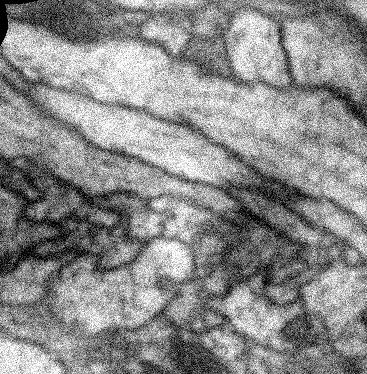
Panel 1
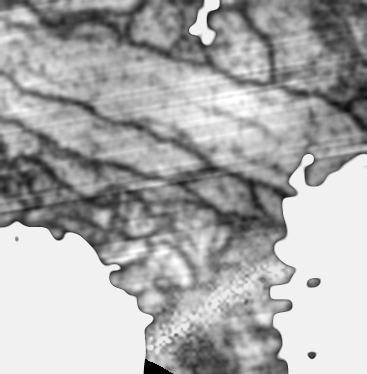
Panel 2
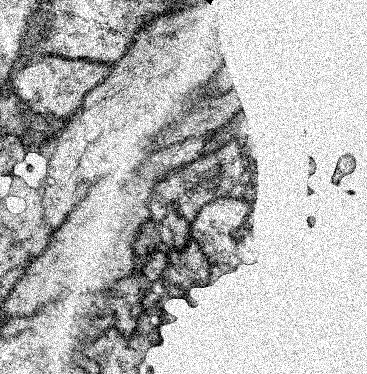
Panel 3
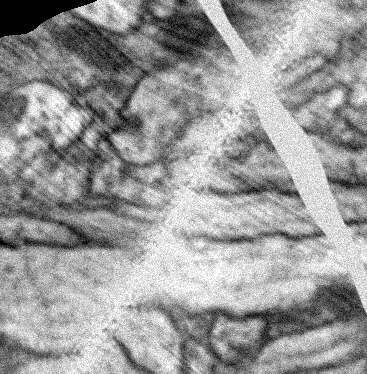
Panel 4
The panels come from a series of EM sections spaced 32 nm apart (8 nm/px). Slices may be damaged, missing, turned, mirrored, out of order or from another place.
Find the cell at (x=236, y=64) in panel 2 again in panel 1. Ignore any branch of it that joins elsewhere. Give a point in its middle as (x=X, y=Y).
(x=256, y=55)

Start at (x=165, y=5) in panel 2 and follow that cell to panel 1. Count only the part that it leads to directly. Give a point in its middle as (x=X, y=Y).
(x=174, y=36)

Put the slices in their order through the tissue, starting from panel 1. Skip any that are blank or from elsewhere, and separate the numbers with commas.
1, 3, 4, 2

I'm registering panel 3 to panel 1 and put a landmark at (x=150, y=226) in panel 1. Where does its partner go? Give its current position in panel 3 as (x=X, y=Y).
(x=177, y=228)

